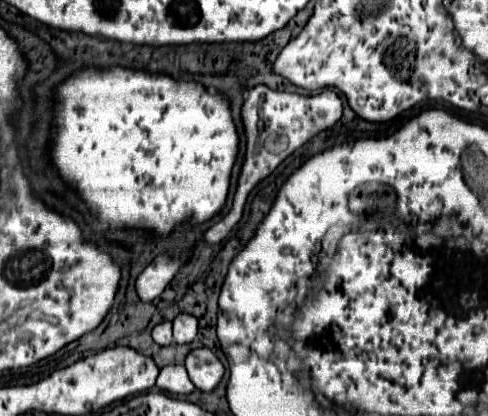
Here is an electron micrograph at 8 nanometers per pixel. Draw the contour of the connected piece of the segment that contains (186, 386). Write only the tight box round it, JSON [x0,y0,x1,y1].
[157,366,195,394]

